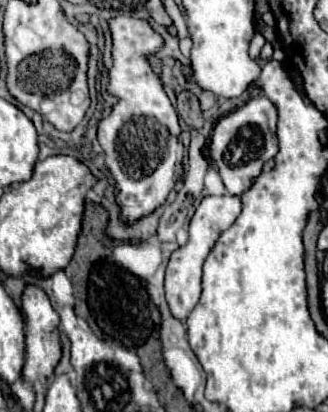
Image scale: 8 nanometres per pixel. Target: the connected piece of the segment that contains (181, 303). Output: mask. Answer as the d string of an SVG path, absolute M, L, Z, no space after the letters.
M225 194L225 196L205 196L195 210L195 216L191 218L189 224L189 240L185 246L177 248L167 264L165 270L165 294L167 294L167 304L177 320L185 320L189 312L195 308L201 296L201 266L205 258L209 256L211 248L215 246L217 238L237 220L241 212L241 200L237 196Z

